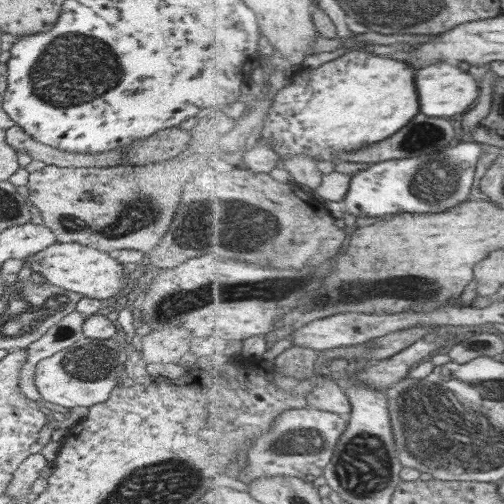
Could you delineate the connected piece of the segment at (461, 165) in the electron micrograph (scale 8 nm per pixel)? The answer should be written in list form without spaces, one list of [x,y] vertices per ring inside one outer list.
[[[459,140],[456,146],[448,146],[443,152],[427,158],[409,158],[409,160],[386,160],[372,164],[368,169],[355,172],[352,176],[349,192],[344,198],[347,212],[355,217],[386,217],[399,213],[440,213],[470,200],[475,180],[475,166],[483,156],[483,146],[472,141]]]

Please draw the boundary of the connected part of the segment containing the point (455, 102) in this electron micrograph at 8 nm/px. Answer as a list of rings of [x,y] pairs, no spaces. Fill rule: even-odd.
[[[452,62],[433,63],[429,68],[419,70],[419,98],[423,104],[423,114],[427,116],[455,116],[463,114],[479,96],[480,83],[466,69]]]

